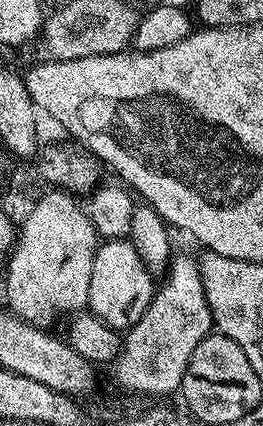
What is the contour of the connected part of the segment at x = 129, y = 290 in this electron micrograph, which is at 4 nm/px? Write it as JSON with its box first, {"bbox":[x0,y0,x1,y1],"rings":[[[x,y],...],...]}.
{"bbox":[88,239,155,331],"rings":[[[128,239],[106,240],[98,244],[95,263],[91,263],[91,291],[88,312],[94,313],[107,327],[126,331],[139,320],[152,303],[155,292],[154,276],[143,267],[143,259],[135,251]]]}

